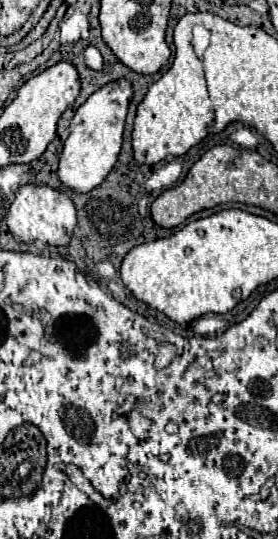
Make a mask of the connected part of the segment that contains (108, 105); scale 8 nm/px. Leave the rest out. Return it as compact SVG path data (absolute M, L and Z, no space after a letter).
M121 78L105 84L101 90L97 90L97 94L91 94L87 102L77 108L71 120L71 134L65 140L65 148L61 152L57 170L59 180L67 188L75 192L89 192L95 186L99 186L113 170L123 144L125 118L131 98L133 98L133 86L129 80Z

